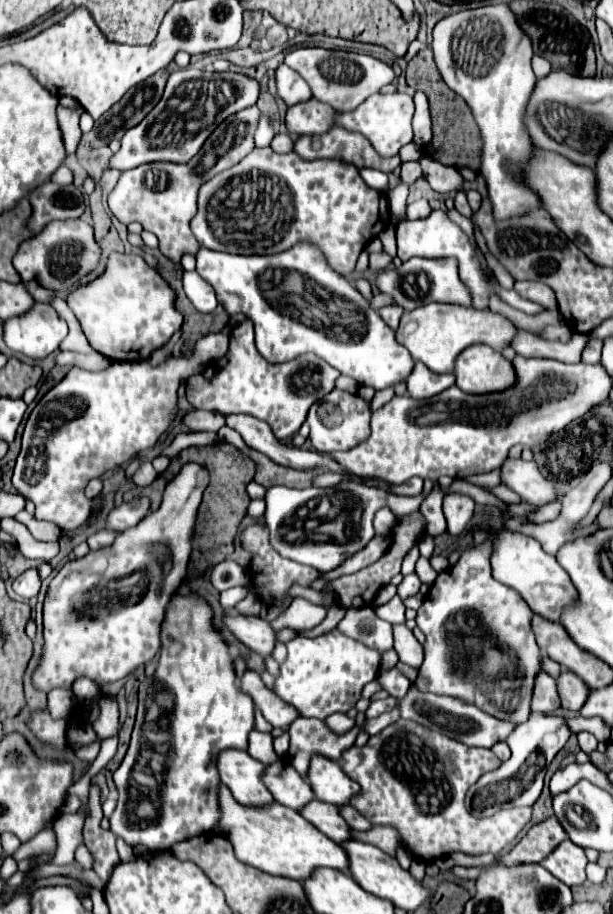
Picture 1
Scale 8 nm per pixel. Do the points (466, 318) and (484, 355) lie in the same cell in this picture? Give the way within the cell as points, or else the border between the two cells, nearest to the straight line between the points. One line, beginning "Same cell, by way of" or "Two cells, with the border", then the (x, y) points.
Two cells, with the border (453, 373), (456, 358), (466, 348), (468, 348), (468, 346), (473, 346), (476, 344), (490, 345), (490, 348), (493, 348), (494, 350), (501, 352)

